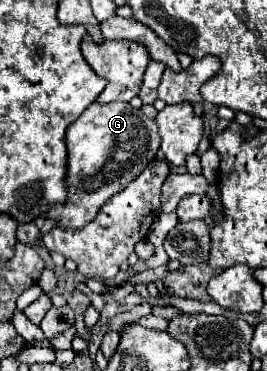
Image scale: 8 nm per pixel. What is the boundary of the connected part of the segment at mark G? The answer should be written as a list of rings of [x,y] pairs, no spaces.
[[[93,102],[69,128],[67,128],[67,186],[69,198],[65,206],[51,206],[47,218],[59,222],[59,228],[83,228],[99,212],[99,206],[113,194],[133,182],[147,162],[159,150],[159,134],[155,120],[143,116],[129,102]]]

